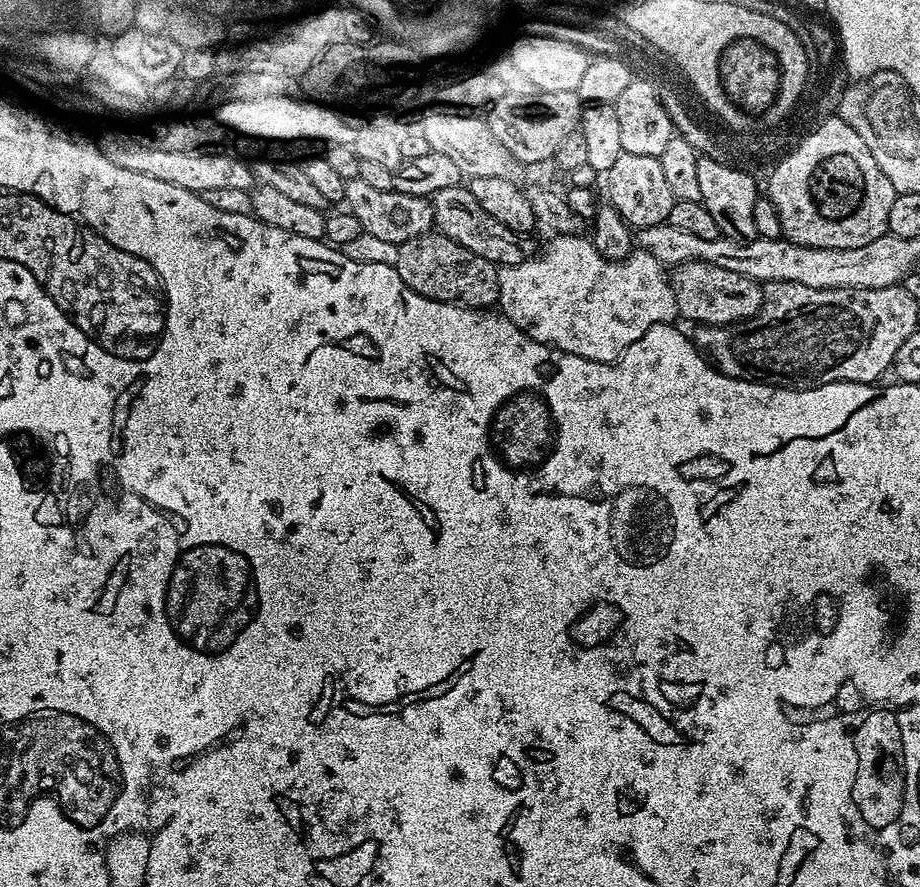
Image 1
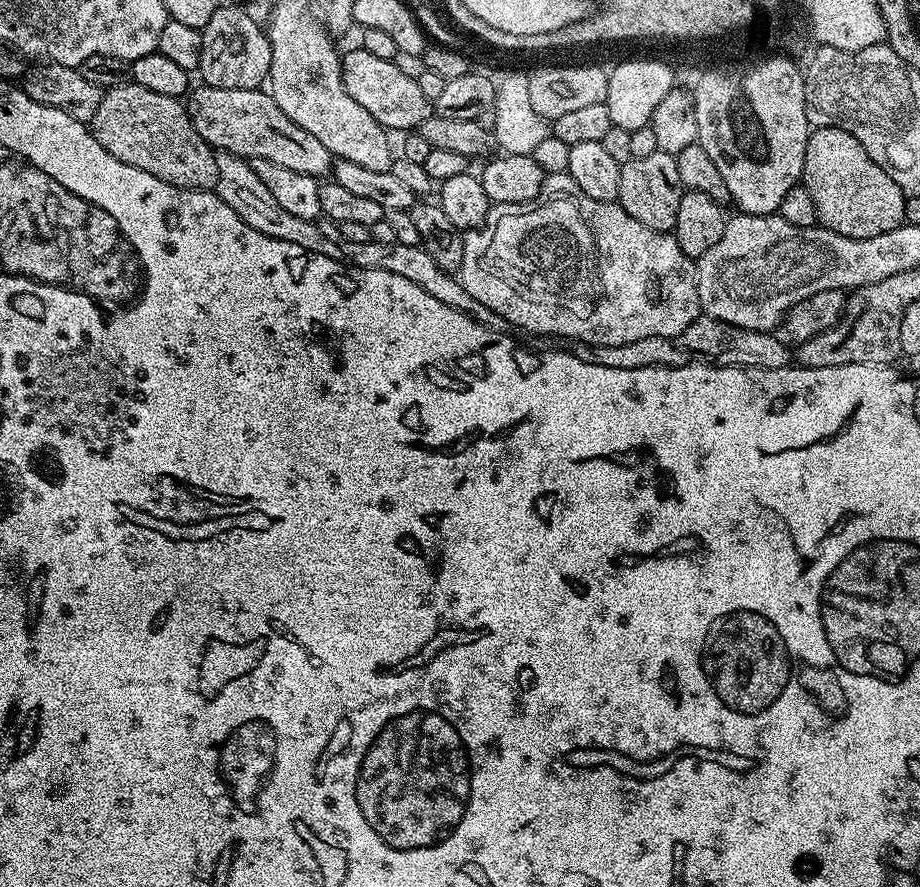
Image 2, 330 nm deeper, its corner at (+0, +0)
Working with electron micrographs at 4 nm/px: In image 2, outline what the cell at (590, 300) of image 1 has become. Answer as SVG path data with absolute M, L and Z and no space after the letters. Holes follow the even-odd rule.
M567 174L545 175L544 192L548 195L550 192L564 193L561 196L545 195L531 204L497 204L489 207L488 217L483 224L463 233L464 249L458 277L465 289L483 306L501 315L513 329L537 332L540 336L565 336L568 342L581 340L602 346L622 346L626 342L638 342L638 338L682 334L690 322L701 316L696 266L693 257L682 254L675 235L642 226L642 222L630 218L630 214L626 214L619 203L607 204L590 199L578 192L578 182L574 182ZM584 236L584 244L590 246L590 258L586 260L588 264L598 260L596 248L600 238L606 286L604 296L586 296L586 292L574 286L574 252L578 248L578 240Z

